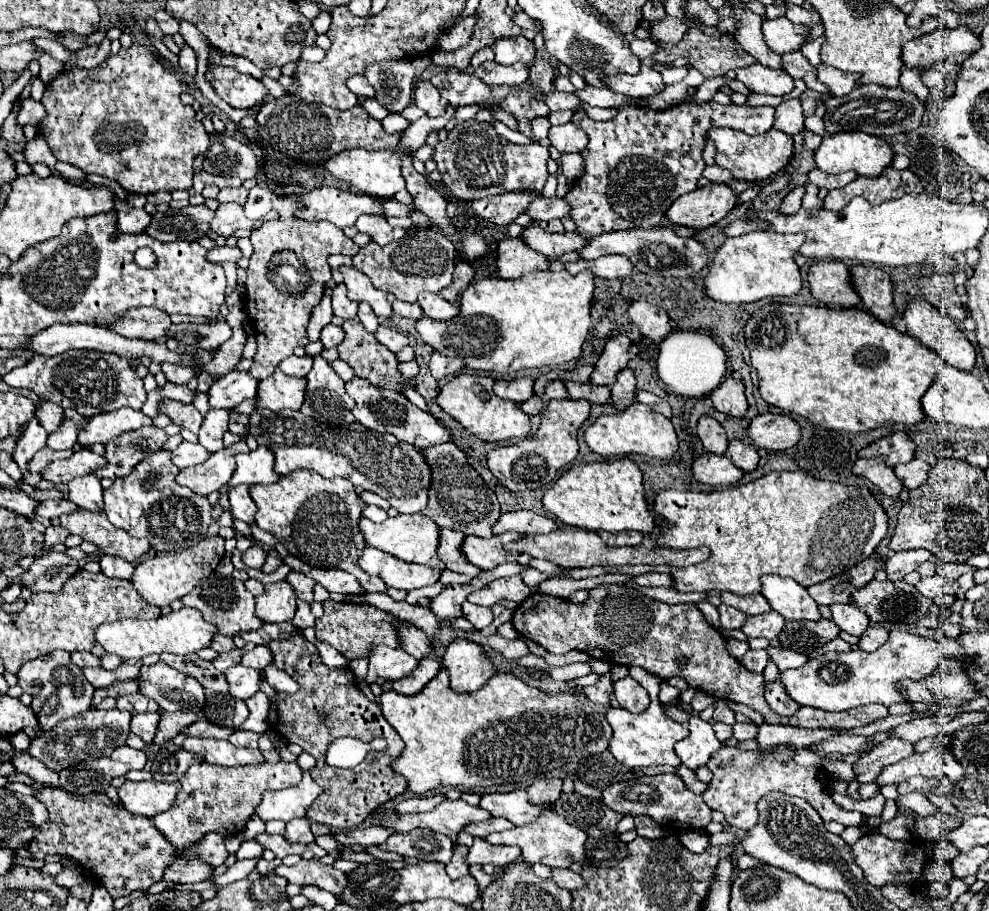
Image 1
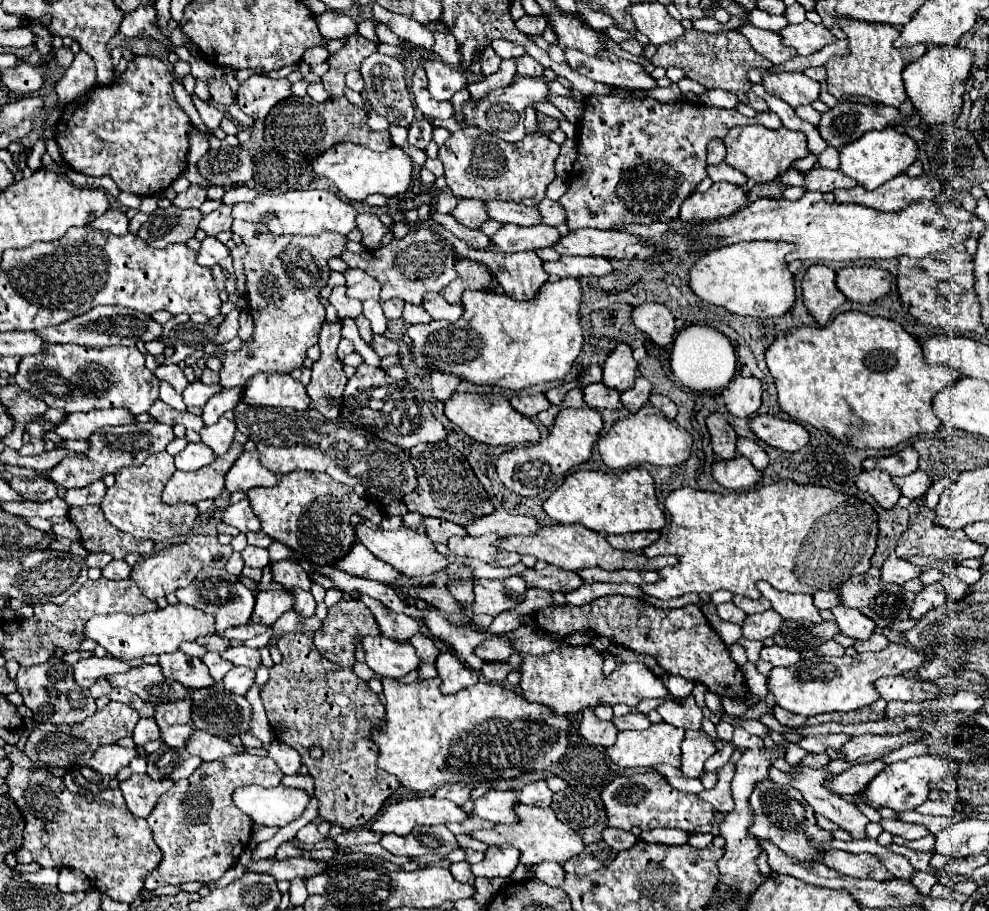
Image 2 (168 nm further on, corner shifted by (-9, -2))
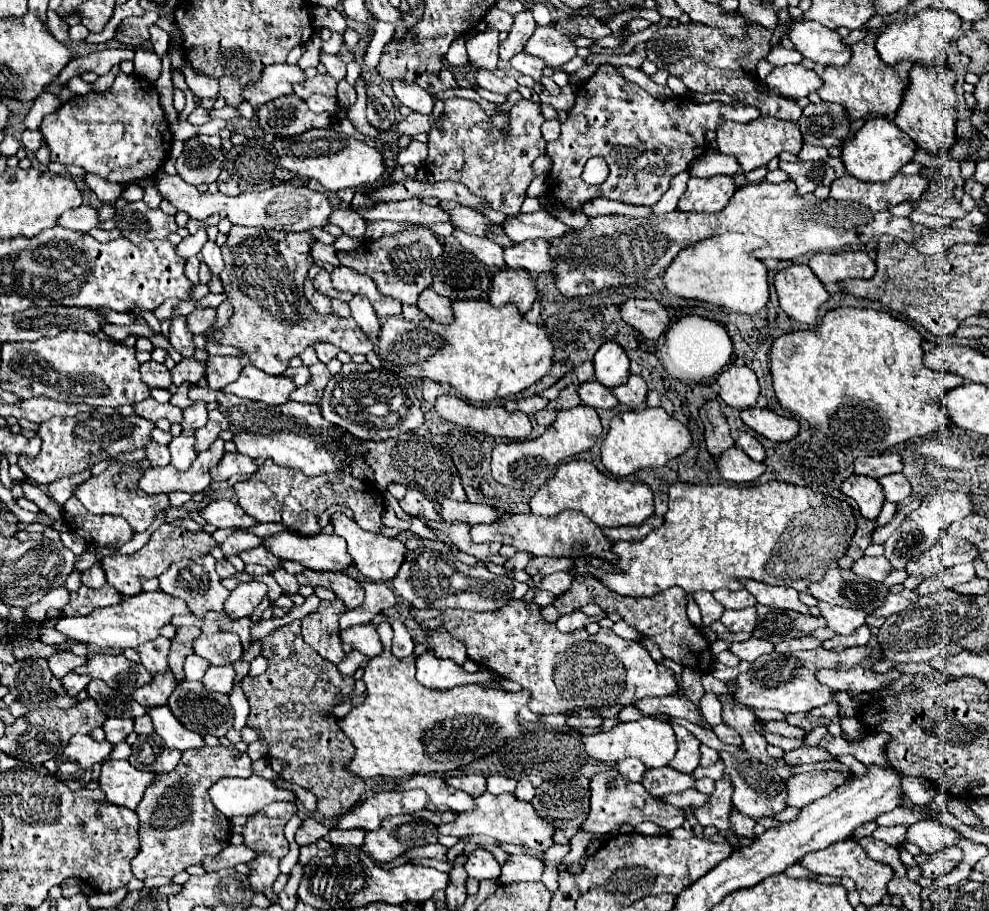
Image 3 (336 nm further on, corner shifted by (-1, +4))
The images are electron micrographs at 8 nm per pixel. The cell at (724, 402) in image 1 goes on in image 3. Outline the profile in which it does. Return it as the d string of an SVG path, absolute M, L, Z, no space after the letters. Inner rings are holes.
M730 365L720 373L716 383L720 387L718 395L726 405L740 409L748 409L756 405L756 399L760 395L760 385L756 373L750 367Z

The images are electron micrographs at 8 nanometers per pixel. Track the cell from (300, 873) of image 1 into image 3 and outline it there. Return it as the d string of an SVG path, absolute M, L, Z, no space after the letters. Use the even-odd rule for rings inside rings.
M228 845L224 847L224 851L220 851L220 855L208 855L208 859L204 859L204 869L206 871L218 871L218 869L226 869L226 867L234 867L240 863L250 863L256 857L256 851L242 847L242 845Z

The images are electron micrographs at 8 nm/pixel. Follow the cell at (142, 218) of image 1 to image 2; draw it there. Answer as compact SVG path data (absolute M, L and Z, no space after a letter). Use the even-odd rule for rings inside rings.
M108 209L102 217L92 221L92 227L98 231L112 233L112 235L126 235L128 233L128 217L118 209Z

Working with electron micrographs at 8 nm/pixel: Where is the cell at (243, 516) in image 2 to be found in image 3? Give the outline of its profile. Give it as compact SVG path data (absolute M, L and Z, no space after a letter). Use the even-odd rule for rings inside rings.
M214 501L200 511L202 519L214 527L236 527L248 529L256 521L244 513L244 509L234 501Z

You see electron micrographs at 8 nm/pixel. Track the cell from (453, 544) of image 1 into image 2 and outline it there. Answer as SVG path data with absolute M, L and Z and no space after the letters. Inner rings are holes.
M426 517L424 523L428 527L428 537L432 539L432 543L444 543L446 545L452 535L468 535L468 533L464 533L464 527L454 525L450 521L444 521L444 519Z

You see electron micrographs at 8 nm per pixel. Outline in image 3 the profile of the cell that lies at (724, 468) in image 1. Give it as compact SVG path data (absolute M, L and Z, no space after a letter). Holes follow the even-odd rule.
M730 447L718 457L718 471L732 483L748 483L758 479L766 471L766 467L764 463L752 461L742 449Z

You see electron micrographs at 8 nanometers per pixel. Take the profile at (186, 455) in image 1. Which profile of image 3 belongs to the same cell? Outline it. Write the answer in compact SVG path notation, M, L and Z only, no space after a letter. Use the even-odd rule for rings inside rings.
M186 435L174 437L168 447L170 447L170 453L172 453L172 465L180 471L186 471L192 465L192 461L196 459L194 437L186 437Z

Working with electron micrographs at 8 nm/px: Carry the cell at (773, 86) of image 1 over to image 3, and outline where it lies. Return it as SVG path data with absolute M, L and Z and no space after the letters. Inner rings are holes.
M792 63L774 67L772 73L766 77L766 85L778 95L788 99L808 97L808 93L820 89L820 83L822 79L814 69L808 69L804 65L792 65Z

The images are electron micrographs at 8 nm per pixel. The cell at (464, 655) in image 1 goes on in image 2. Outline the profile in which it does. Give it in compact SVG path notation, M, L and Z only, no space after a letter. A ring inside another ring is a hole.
M450 651L438 655L436 667L438 667L438 675L440 675L440 679L442 679L442 685L440 685L440 691L442 691L442 693L456 693L456 691L462 691L462 689L466 689L466 687L478 683L476 671L468 669L468 667L466 667L454 653L450 653Z

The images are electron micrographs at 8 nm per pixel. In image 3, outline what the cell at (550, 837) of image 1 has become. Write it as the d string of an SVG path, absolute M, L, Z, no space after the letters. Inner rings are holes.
M484 793L484 795L476 797L476 807L472 811L456 813L456 819L452 823L438 825L438 833L454 835L458 839L468 837L468 835L486 835L496 841L522 845L522 847L528 847L534 851L546 851L550 845L554 845L554 841L552 841L554 827L550 823L546 823L544 819L540 819L530 803L518 801L510 793L506 793L506 795Z

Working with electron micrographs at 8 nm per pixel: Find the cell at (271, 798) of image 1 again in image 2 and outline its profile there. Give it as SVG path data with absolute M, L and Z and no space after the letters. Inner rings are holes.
M242 787L234 793L234 805L252 817L258 825L276 825L284 827L290 821L298 819L306 805L310 803L310 795L304 789L292 787Z

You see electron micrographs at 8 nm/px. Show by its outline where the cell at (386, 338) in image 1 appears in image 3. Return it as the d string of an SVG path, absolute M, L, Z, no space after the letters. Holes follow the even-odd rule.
M234 225L228 233L226 243L222 245L222 257L224 257L224 271L220 273L224 293L234 309L228 327L222 327L222 331L216 331L212 335L214 343L224 343L224 345L234 345L240 347L246 357L236 359L236 357L210 357L208 363L208 387L220 389L226 387L228 383L238 379L238 371L246 365L252 363L254 367L262 369L268 375L282 375L288 369L288 361L296 355L300 355L306 347L314 343L332 343L338 349L346 351L348 355L362 353L366 355L372 351L370 339L360 333L356 323L348 319L320 319L320 315L314 311L314 307L308 303L304 297L304 279L308 269L314 265L314 259L310 255L310 243L314 237L310 233L280 233L280 231L268 231L262 227L238 227Z

